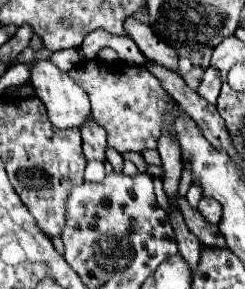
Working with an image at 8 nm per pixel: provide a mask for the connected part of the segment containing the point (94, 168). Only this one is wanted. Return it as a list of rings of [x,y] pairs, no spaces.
[[[89,161],[87,169],[85,169],[85,181],[91,183],[101,183],[105,177],[105,169],[101,165],[101,161]]]

